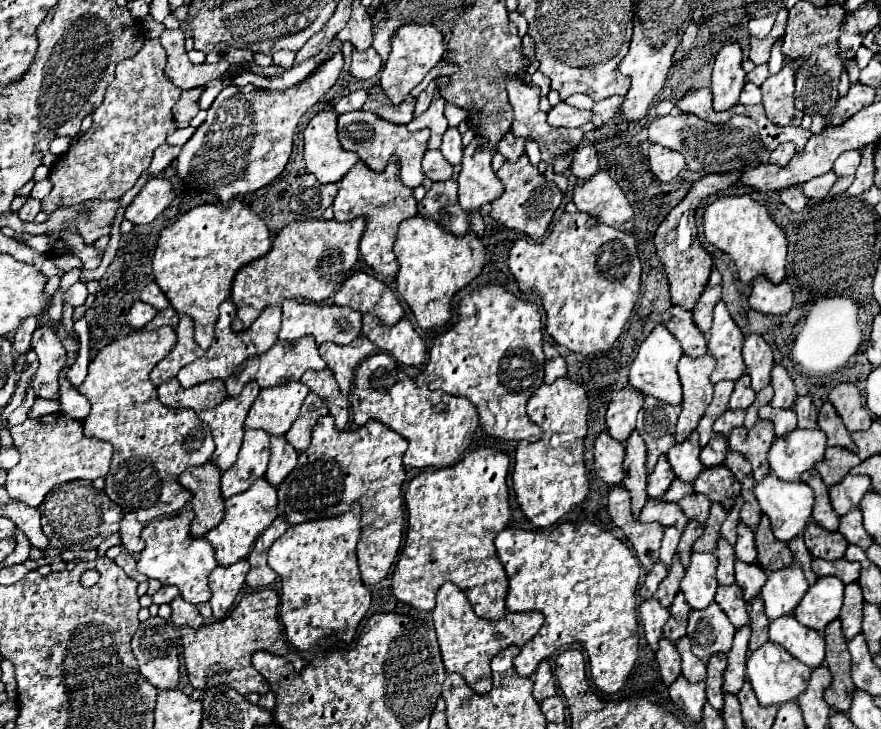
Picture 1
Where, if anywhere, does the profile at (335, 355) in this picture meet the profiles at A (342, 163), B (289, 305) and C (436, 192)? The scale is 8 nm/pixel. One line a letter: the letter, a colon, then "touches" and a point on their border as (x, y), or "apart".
A: apart
B: touches (340, 344)
C: apart

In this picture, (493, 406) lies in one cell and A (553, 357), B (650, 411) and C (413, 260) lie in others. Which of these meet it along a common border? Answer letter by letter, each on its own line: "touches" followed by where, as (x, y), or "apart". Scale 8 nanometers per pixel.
A: touches (544, 362)
B: apart
C: touches (452, 320)

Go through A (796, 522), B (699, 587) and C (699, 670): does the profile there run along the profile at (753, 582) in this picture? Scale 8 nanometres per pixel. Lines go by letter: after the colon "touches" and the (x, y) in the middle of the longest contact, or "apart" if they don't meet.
A: apart
B: apart
C: apart

